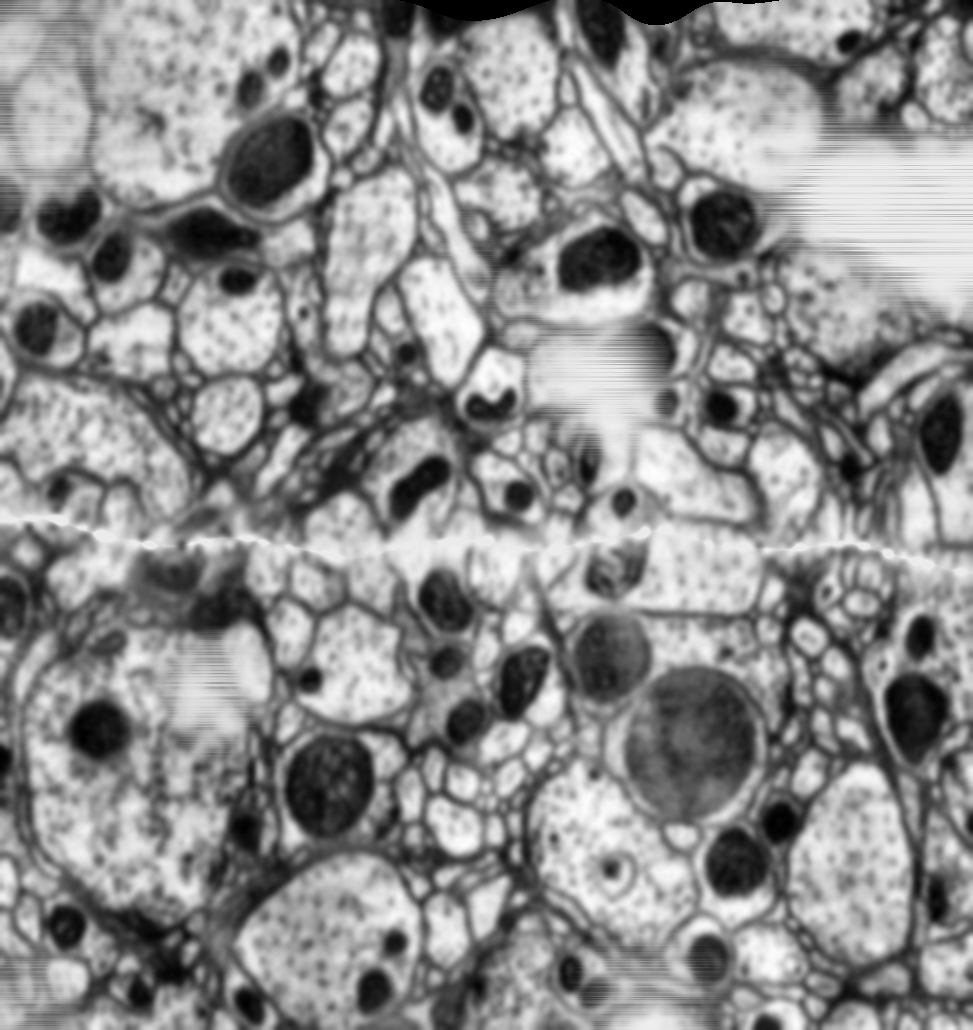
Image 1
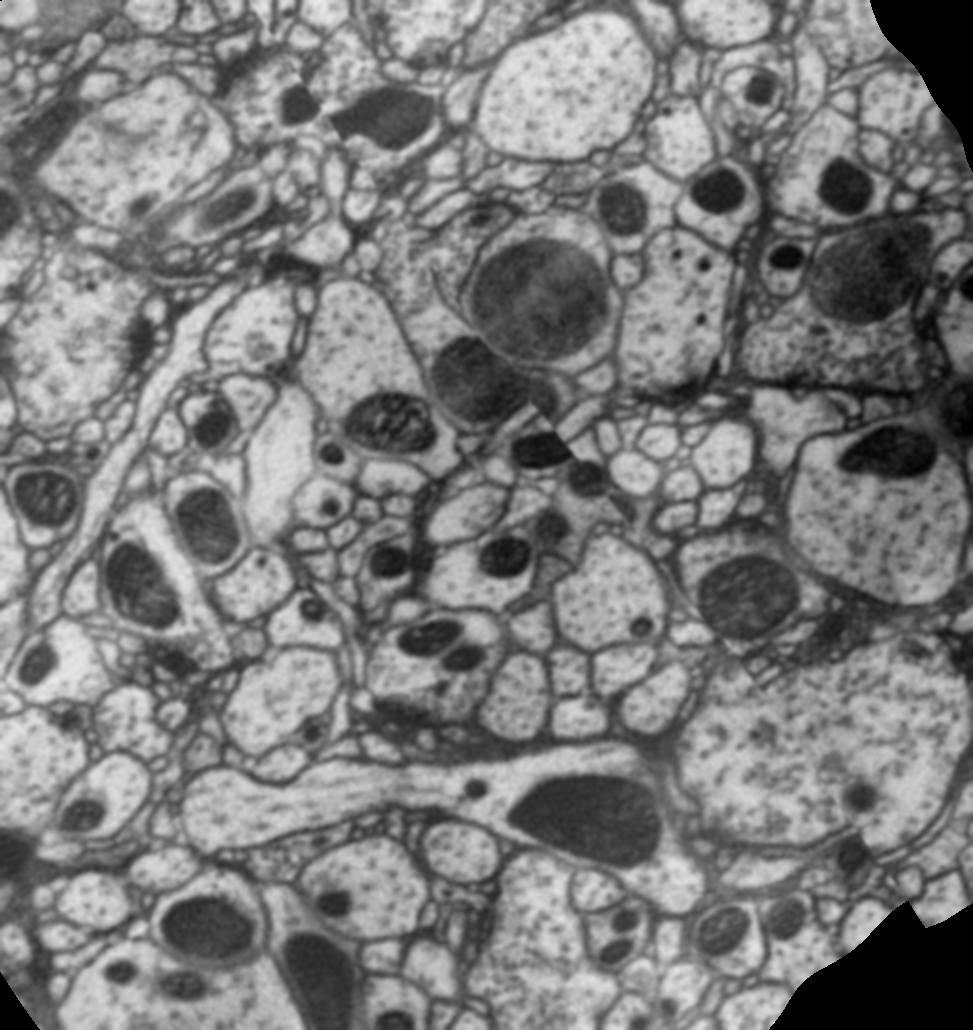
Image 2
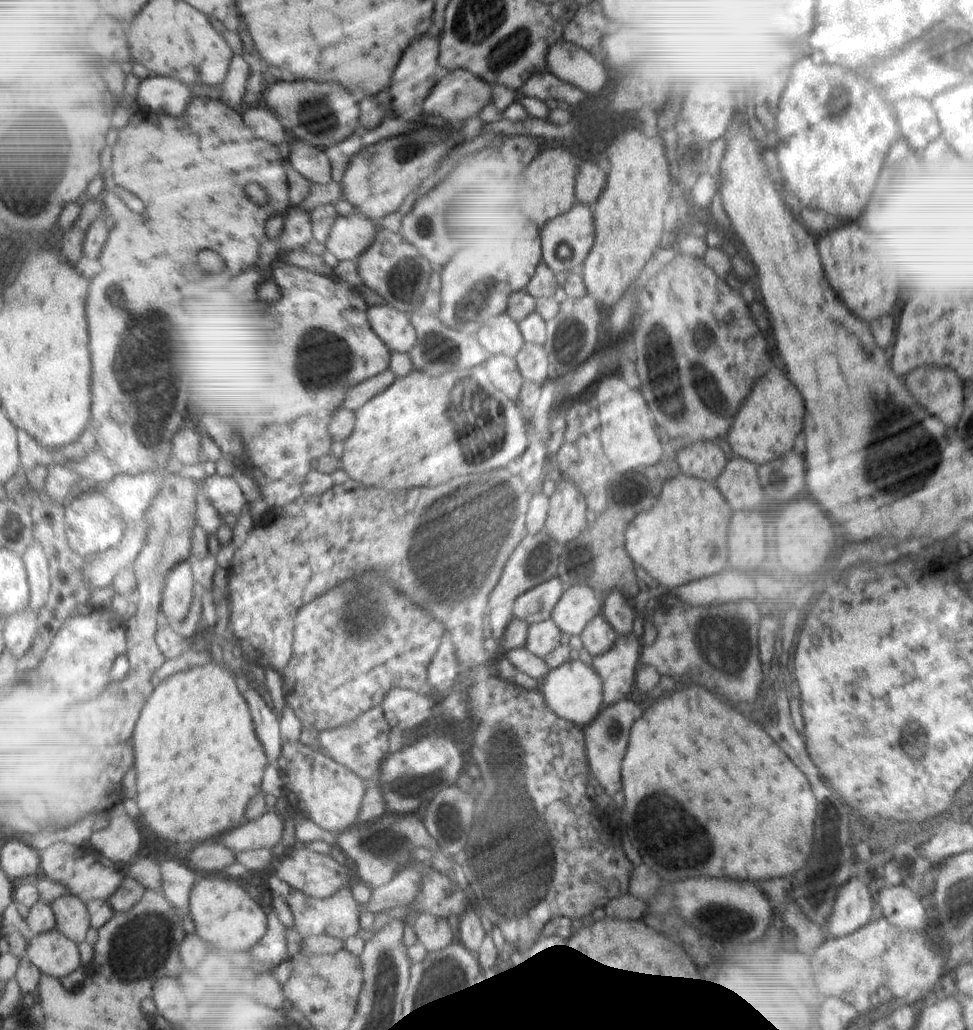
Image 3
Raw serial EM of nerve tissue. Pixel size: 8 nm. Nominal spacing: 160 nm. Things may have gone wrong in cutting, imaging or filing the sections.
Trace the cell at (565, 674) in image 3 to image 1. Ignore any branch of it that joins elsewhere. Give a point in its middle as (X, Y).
(459, 830)

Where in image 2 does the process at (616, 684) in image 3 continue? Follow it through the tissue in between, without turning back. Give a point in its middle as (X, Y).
(717, 507)

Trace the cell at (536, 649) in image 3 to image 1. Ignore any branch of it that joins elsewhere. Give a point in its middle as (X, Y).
(508, 780)

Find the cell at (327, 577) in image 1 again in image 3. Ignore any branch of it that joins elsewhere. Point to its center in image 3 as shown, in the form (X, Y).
(740, 484)

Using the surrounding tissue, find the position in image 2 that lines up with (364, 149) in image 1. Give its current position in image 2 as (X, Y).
(153, 859)

